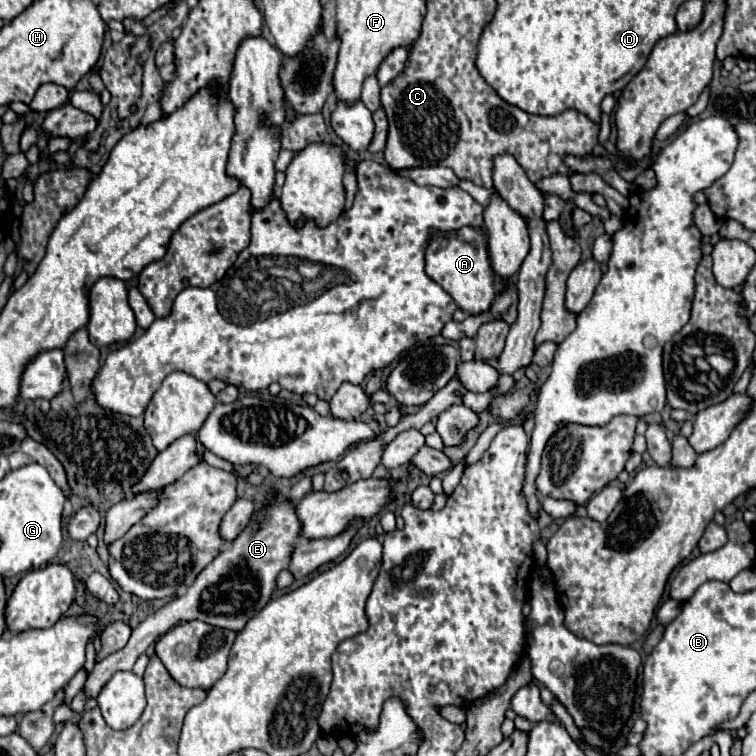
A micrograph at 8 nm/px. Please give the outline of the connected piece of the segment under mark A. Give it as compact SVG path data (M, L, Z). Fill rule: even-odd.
M464 228L464 240L450 234L436 234L426 248L426 274L436 280L458 304L460 310L468 314L484 314L494 302L494 272L488 258L486 234L476 228Z

